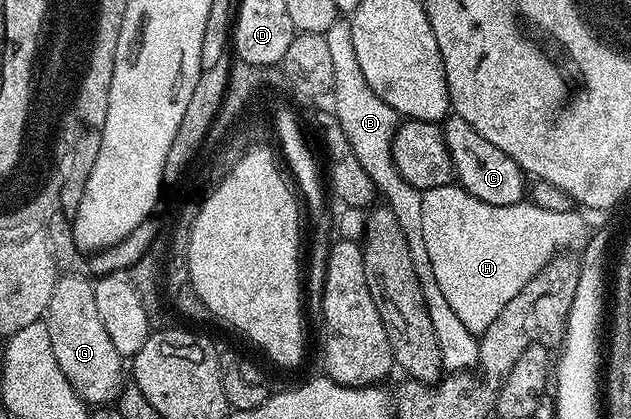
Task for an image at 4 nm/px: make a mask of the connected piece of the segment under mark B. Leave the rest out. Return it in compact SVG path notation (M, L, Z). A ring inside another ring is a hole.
M338 22L330 26L324 33L327 47L331 53L331 67L335 70L333 79L332 115L337 117L339 126L343 126L343 134L347 134L347 142L351 142L351 150L355 150L355 158L359 158L359 166L367 170L367 178L375 182L378 193L384 198L403 236L407 240L407 248L414 263L415 274L418 275L422 287L423 298L430 312L432 329L441 351L443 369L446 373L470 371L480 363L479 340L463 322L455 315L455 310L447 306L447 298L443 290L439 290L439 282L435 282L435 274L431 270L431 258L427 258L427 242L423 242L423 198L419 189L407 183L399 174L393 157L393 139L397 133L399 117L395 109L387 106L371 86L367 86L367 78L363 78L363 70L359 68L359 58L355 58L355 42L351 40L348 23Z

